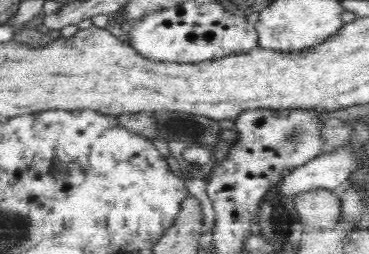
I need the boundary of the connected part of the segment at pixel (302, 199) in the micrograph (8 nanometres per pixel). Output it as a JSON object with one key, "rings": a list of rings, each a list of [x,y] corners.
{"rings":[[[308,188],[295,195],[294,205],[302,224],[332,228],[342,222],[341,198],[341,189]]]}

